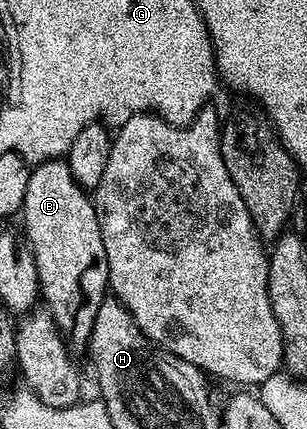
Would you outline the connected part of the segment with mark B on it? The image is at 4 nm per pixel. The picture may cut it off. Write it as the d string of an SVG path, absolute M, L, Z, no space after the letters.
M45 160L34 167L27 182L27 198L23 198L23 206L19 213L25 219L24 239L35 258L35 266L39 274L41 287L40 299L44 307L49 309L53 321L61 330L70 345L88 345L91 338L91 326L95 326L95 314L99 314L99 306L106 300L109 286L109 267L107 266L107 250L103 250L103 234L97 217L97 205L90 193L75 182L68 163L61 160Z

